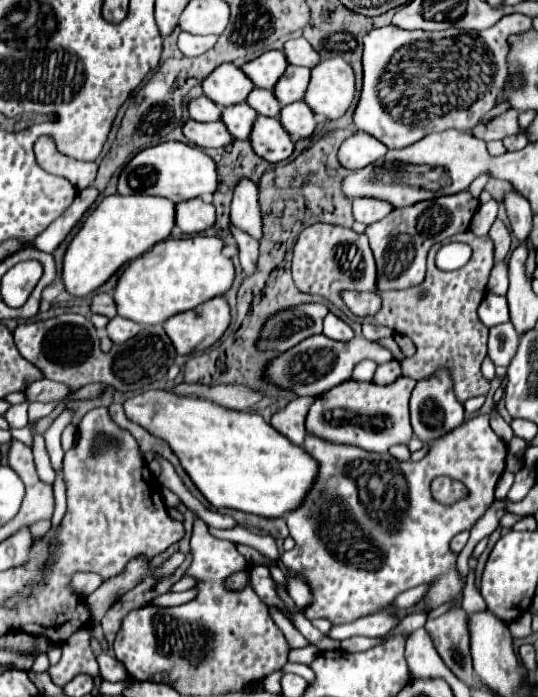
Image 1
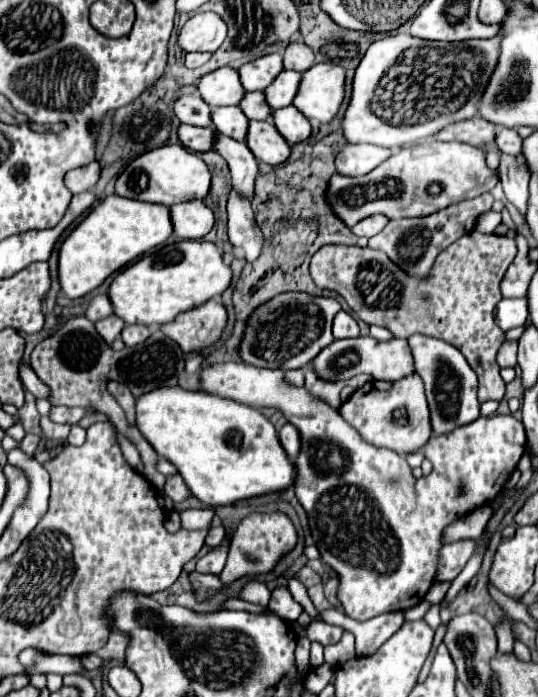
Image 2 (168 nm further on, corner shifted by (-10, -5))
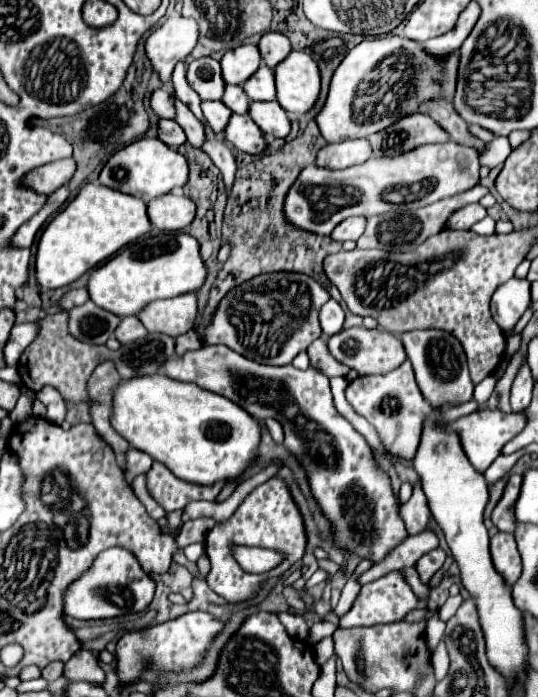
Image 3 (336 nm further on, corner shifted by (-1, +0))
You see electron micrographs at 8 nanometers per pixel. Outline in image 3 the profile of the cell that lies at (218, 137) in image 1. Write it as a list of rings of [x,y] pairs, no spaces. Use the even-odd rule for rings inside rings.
[[[159,119],[159,131],[157,137],[169,145],[169,147],[179,147],[185,143],[185,133],[181,131],[181,127],[177,127],[175,121],[171,119]]]

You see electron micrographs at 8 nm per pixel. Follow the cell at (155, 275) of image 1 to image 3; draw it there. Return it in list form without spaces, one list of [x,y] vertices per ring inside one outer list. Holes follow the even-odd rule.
[[[161,233],[143,237],[121,249],[107,263],[97,267],[87,281],[89,297],[95,305],[119,315],[137,315],[147,303],[155,299],[177,297],[197,291],[205,281],[207,269],[199,255],[199,243],[187,233]]]

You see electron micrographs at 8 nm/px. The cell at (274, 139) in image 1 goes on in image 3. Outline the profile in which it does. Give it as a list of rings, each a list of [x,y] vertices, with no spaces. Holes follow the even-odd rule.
[[[231,115],[227,127],[225,127],[225,139],[243,153],[251,153],[257,155],[265,149],[265,141],[263,141],[263,133],[261,129],[253,123],[253,119],[249,115]]]

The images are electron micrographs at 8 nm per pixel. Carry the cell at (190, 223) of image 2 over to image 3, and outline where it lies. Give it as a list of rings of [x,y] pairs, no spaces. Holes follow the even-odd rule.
[[[167,193],[147,203],[147,215],[151,225],[161,231],[181,231],[195,219],[195,203]]]

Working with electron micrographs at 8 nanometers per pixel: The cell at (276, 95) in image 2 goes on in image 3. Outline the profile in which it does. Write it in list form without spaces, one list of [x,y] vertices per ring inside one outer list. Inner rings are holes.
[[[259,67],[245,83],[243,89],[251,101],[273,101],[275,99],[275,77],[269,67]]]

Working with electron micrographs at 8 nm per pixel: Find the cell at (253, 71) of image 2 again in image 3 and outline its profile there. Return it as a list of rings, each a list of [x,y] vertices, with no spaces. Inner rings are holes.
[[[241,45],[231,49],[221,59],[223,81],[229,85],[243,85],[261,65],[261,55],[255,45]]]

